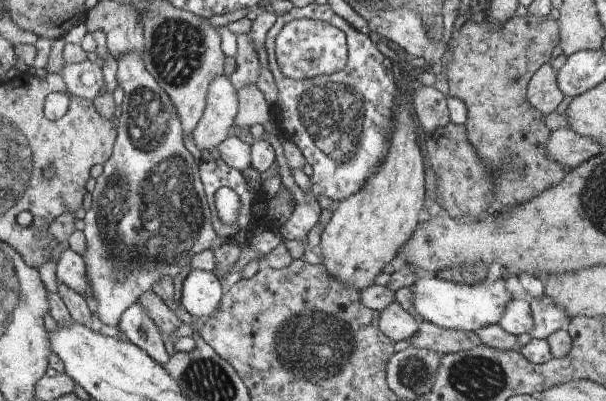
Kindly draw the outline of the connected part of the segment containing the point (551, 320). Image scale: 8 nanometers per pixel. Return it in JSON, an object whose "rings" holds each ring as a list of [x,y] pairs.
{"rings":[[[544,292],[541,297],[533,298],[530,303],[535,317],[533,329],[529,332],[533,338],[547,340],[552,333],[566,327],[568,320],[565,318],[565,311],[550,295]]]}

